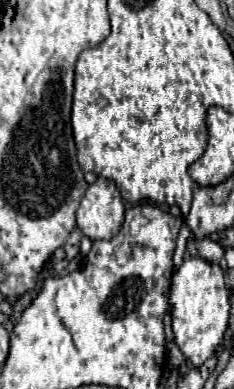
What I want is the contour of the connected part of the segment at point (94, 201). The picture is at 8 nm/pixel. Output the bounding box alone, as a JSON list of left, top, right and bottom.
[77,178,123,240]

